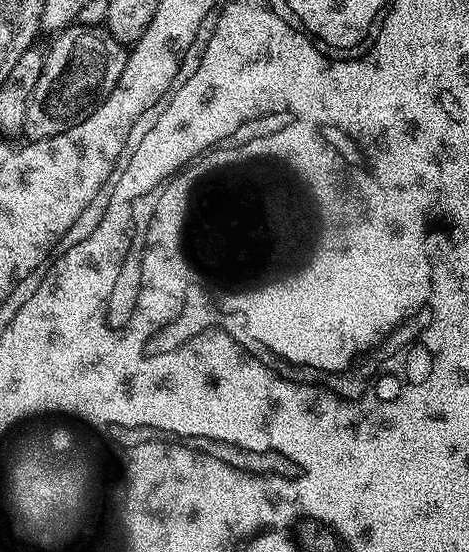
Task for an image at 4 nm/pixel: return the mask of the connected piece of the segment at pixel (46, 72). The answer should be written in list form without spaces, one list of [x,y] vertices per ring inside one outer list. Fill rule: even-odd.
[[[76,23],[52,41],[55,42],[52,43],[51,50],[46,50],[43,59],[41,79],[37,79],[37,87],[33,87],[33,95],[29,99],[29,111],[25,111],[23,137],[27,141],[49,139],[81,123],[113,92],[117,87],[117,79],[121,79],[121,71],[125,71],[128,50],[120,41],[113,39],[113,35],[108,33],[106,28]]]

